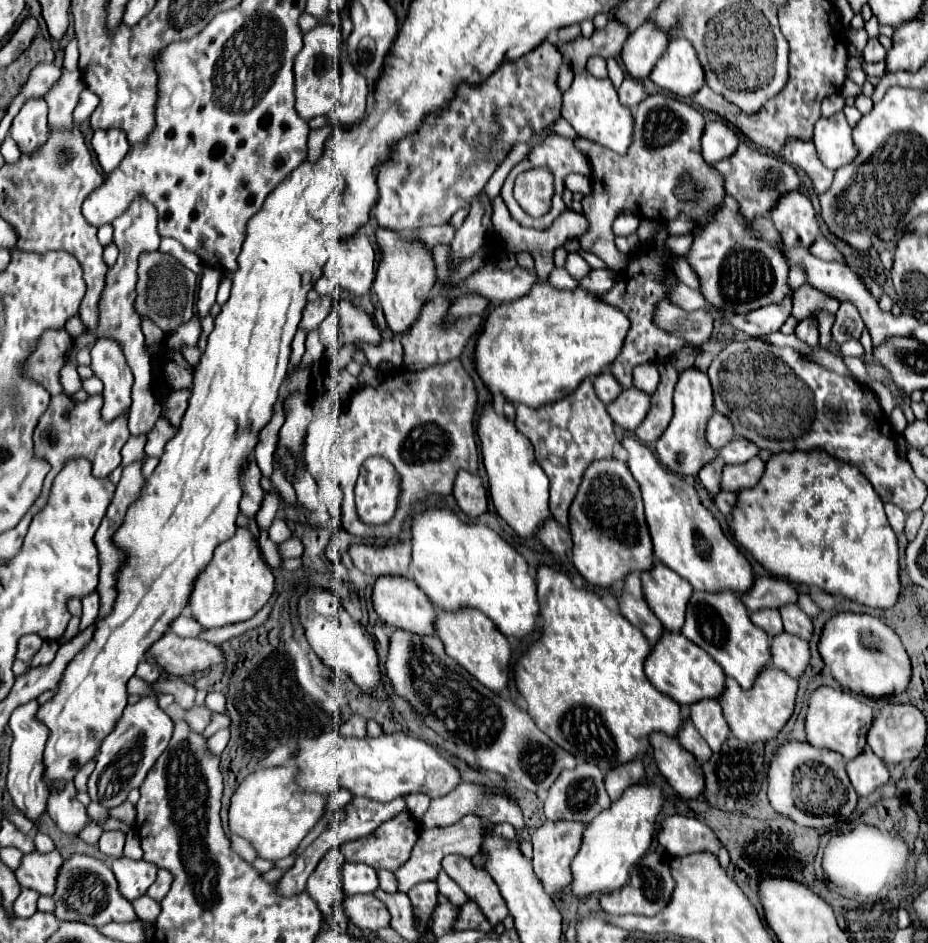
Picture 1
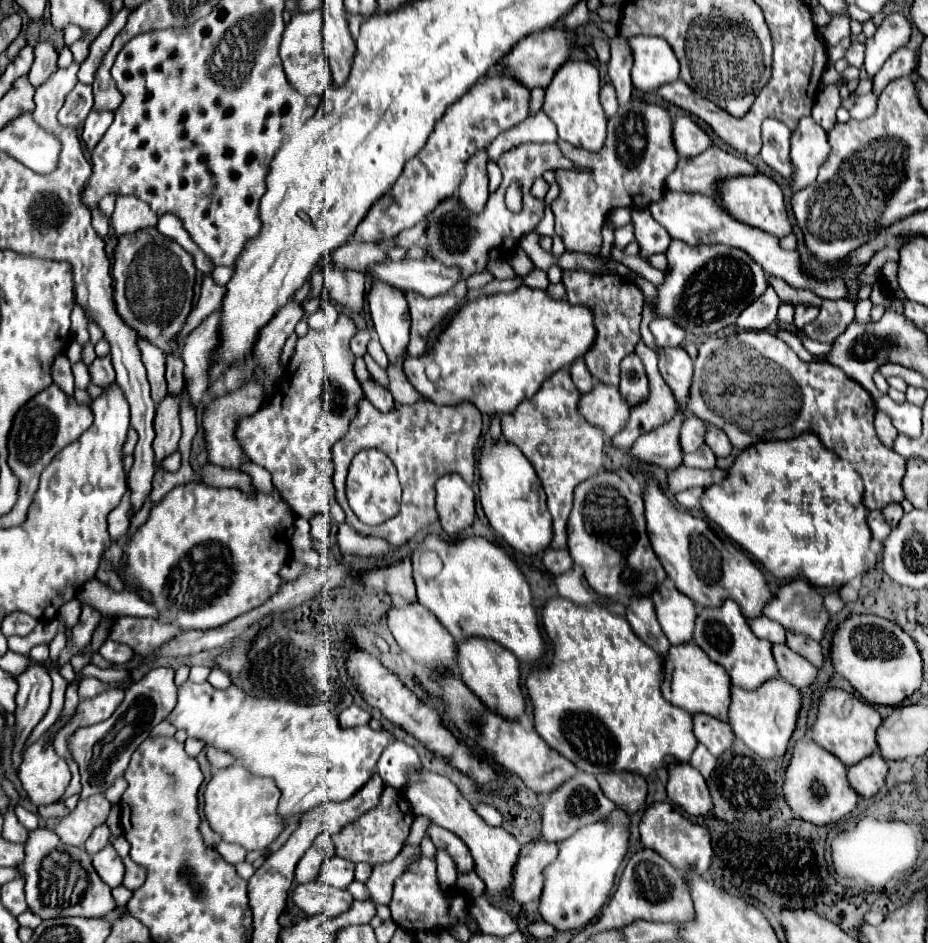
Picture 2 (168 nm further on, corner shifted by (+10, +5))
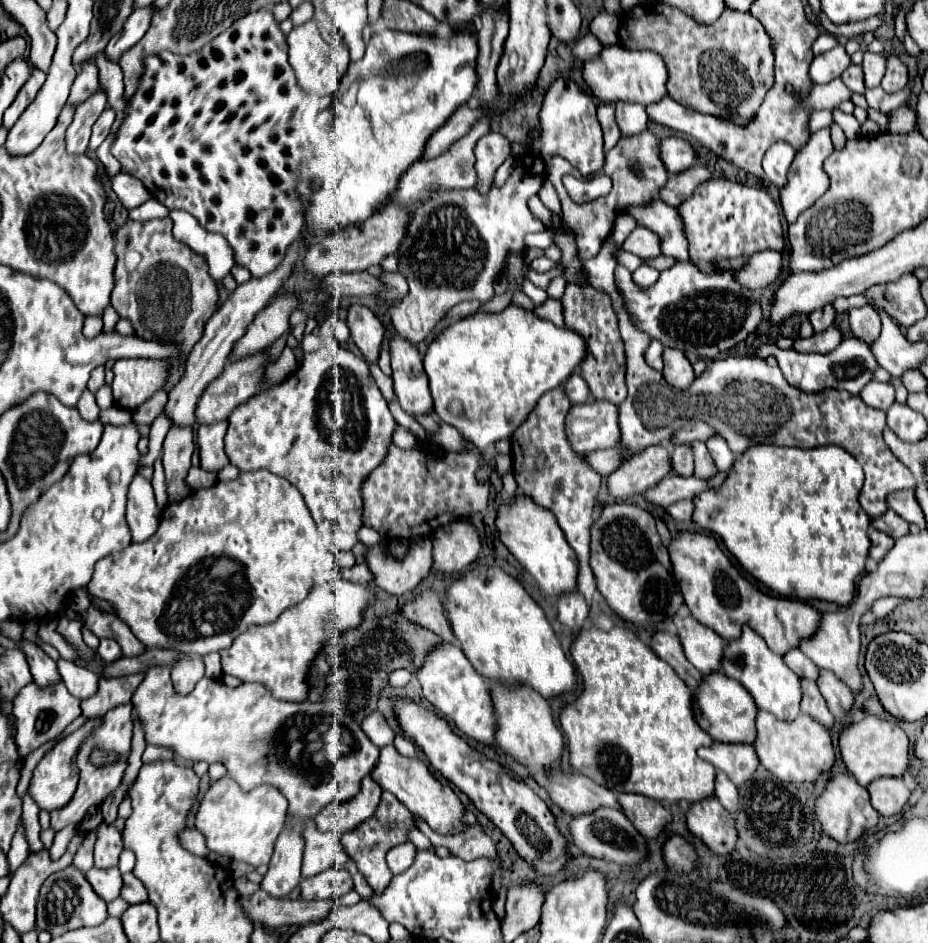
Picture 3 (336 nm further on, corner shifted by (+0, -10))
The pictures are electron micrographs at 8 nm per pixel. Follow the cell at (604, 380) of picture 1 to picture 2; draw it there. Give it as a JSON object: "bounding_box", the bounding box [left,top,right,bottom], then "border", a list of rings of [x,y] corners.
{"bounding_box":[569,360,593,394],"border":[[[575,360],[575,364],[569,366],[569,372],[571,372],[571,380],[573,380],[575,388],[581,394],[585,394],[585,392],[589,392],[593,388],[593,378],[591,378],[591,374],[589,374],[583,360]]]}

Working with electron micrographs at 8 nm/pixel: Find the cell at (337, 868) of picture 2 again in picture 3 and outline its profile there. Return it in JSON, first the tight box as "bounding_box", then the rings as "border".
{"bounding_box":[301,867,353,901],"border":[[[343,867],[327,869],[311,879],[301,881],[301,897],[307,901],[339,899],[349,891],[353,891],[353,879],[351,873]]]}

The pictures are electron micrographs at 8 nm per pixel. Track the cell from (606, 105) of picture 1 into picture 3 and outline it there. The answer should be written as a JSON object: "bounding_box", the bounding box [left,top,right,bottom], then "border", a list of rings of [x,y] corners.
{"bounding_box":[533,79,605,177],"border":[[[555,79],[545,95],[541,113],[541,137],[535,141],[533,149],[541,157],[559,155],[567,159],[583,177],[601,171],[605,163],[603,151],[603,133],[597,121],[597,103],[591,93],[581,89],[573,79]]]}

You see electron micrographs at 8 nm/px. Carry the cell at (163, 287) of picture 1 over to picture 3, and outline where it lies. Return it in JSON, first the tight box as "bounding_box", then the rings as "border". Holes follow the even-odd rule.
{"bounding_box":[111,219,217,361],"border":[[[151,219],[145,223],[127,221],[115,235],[115,289],[111,305],[119,317],[131,321],[135,335],[155,339],[165,345],[179,347],[179,359],[185,361],[193,345],[201,339],[207,319],[217,309],[217,285],[207,275],[207,263],[199,255],[191,255],[183,243],[175,243],[171,235],[171,219]],[[127,257],[139,257],[135,265],[127,265]]]}

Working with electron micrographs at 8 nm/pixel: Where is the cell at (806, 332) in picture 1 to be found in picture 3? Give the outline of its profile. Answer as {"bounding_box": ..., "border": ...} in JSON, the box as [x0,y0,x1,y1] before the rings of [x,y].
{"bounding_box":[809,305,835,333],"border":[[[827,305],[827,307],[819,309],[819,311],[813,311],[809,315],[809,321],[811,321],[815,333],[823,333],[827,327],[831,327],[833,319],[835,319],[835,309],[831,305]]]}

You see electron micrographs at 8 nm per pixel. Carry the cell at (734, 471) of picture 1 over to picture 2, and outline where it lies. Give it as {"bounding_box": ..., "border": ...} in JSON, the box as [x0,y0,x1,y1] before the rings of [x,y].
{"bounding_box":[667,464,725,494],"border":[[[681,464],[673,470],[667,470],[667,486],[673,494],[683,492],[693,486],[707,488],[711,484],[719,484],[723,478],[725,478],[725,470],[719,470],[719,468],[699,470],[699,468],[689,468],[689,466]]]}

